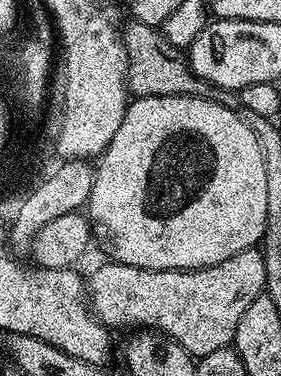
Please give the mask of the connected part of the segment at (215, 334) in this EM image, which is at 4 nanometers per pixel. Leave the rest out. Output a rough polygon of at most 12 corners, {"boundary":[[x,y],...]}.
{"boundary":[[263,251],[209,268],[104,265],[109,329],[155,330],[194,358],[227,348],[265,291]]}

